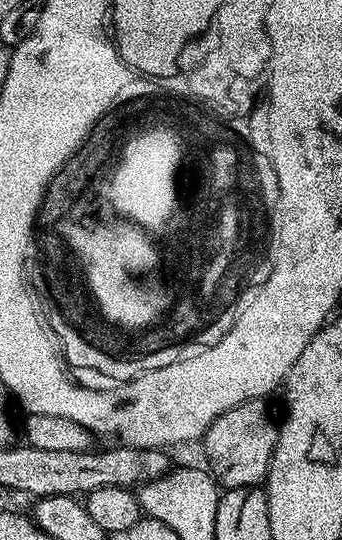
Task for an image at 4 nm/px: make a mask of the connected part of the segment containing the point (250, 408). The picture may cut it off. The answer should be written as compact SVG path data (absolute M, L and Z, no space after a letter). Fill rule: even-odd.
M255 399L244 405L237 405L221 413L206 428L204 442L206 453L218 468L217 476L222 476L221 484L226 489L258 487L265 482L270 472L270 460L274 457L274 445L278 442L276 421L266 414L261 400Z

